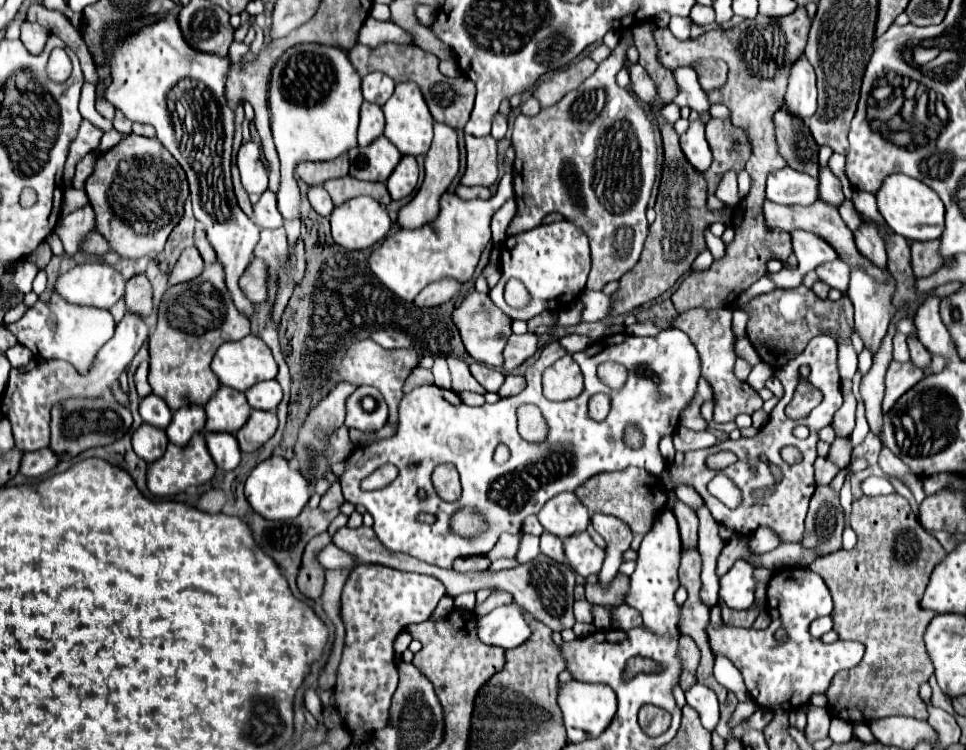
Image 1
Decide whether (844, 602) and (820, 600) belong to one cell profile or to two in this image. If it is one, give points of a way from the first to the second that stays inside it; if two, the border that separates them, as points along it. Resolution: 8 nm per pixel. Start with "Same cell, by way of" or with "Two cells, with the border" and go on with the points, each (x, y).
Two cells, with the border (808, 568), (813, 573), (820, 575), (825, 585), (829, 588), (834, 603), (833, 612), (830, 615)

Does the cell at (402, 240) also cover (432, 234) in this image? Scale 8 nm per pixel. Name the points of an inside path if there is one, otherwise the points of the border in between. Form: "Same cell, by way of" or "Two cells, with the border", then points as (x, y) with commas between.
Same cell, by way of (417, 240)

